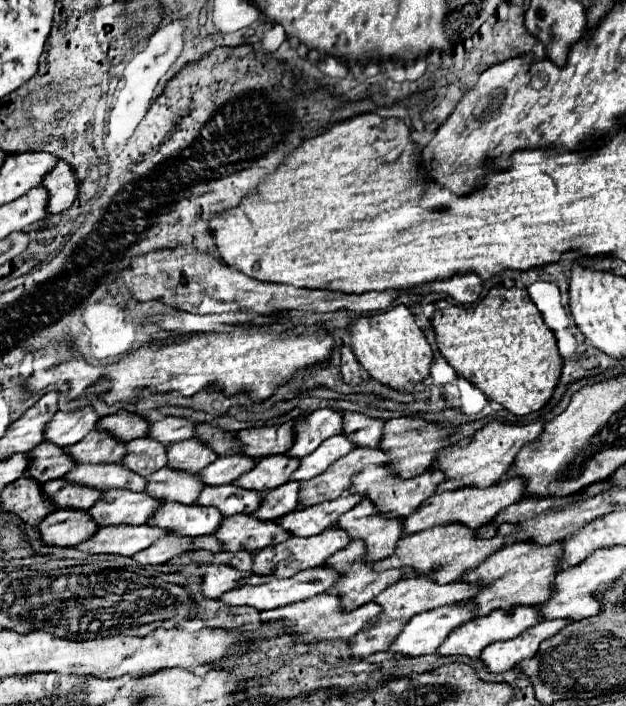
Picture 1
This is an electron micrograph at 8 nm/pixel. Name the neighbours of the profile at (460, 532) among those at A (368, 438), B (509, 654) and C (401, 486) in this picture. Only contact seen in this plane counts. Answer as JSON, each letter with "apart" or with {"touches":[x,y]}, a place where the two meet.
{"A":"apart","B":"apart","C":"apart"}

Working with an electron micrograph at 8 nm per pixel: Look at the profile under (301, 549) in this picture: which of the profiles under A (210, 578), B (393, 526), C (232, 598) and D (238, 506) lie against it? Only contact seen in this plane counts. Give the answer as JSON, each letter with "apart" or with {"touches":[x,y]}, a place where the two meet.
{"A":{"touches":[261,575]},"B":{"touches":[344,530]},"C":{"touches":[297,572]},"D":"apart"}

